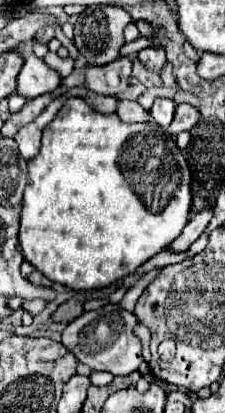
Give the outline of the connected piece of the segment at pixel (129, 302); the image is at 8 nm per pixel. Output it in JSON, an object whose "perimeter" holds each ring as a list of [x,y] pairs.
{"perimeter":[[[153,270],[153,272],[149,272],[149,274],[145,274],[145,278],[137,284],[137,286],[133,286],[133,288],[129,288],[127,292],[125,292],[125,296],[123,296],[123,300],[119,302],[125,310],[133,310],[135,308],[135,304],[137,304],[137,298],[141,296],[141,290],[145,290],[145,286],[155,278],[159,274],[159,270]]]}

